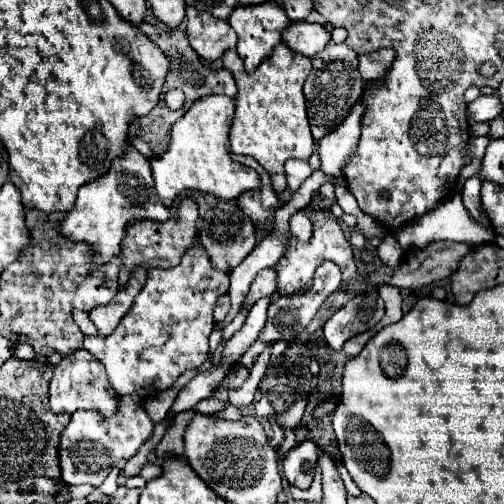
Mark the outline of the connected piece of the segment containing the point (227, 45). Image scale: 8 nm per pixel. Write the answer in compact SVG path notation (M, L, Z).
M193 6L187 8L187 36L191 48L207 62L219 60L225 50L233 50L237 34L225 20L213 18L209 12L199 12Z

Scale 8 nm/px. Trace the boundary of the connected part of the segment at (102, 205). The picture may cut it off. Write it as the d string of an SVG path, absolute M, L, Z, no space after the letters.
M129 146L129 150L113 162L111 170L103 178L93 180L87 186L79 188L75 206L59 222L59 230L61 236L65 236L71 242L89 244L97 254L93 258L93 264L101 266L109 262L113 256L119 256L119 244L125 236L129 222L139 222L139 220L165 222L169 218L171 218L171 208L165 208L155 194L149 160L143 154L139 154L133 146Z

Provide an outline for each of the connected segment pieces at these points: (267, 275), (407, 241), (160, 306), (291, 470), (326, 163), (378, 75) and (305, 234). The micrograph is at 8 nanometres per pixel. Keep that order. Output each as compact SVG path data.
M273 268L261 270L261 272L255 276L255 280L253 280L253 284L251 284L251 288L249 288L249 294L245 296L245 300L243 300L243 304L241 304L241 310L249 312L251 306L253 306L259 298L271 296L271 294L275 292L275 288L277 288L277 280L275 280L275 278L277 278L277 274L275 274Z
M453 192L453 194L449 194L449 198L445 202L439 202L437 208L433 208L429 214L423 214L415 222L403 226L397 232L397 240L401 242L401 246L405 250L407 248L423 248L423 246L437 242L437 240L455 240L455 242L463 242L467 246L477 246L477 244L493 244L495 234L491 228L485 228L481 222L477 222L471 216L471 212L463 206L461 194Z
M195 242L195 246L183 254L179 266L169 268L169 270L151 268L147 272L147 284L137 294L131 310L119 322L117 330L107 338L105 336L85 336L83 348L87 352L91 352L105 366L109 382L117 394L121 394L121 396L137 394L141 400L145 400L151 394L171 388L185 370L195 370L207 360L207 350L209 350L207 342L209 342L209 334L215 326L213 306L219 296L227 294L227 290L229 290L229 274L215 270L209 262L205 248L201 248L201 244Z
M307 440L287 452L287 456L283 458L283 474L289 484L303 490L311 486L313 476L315 476L317 456L319 456L317 448L319 446L315 442Z
M363 98L351 108L349 116L329 134L325 134L319 142L319 154L321 154L321 170L327 176L335 176L345 168L347 160L357 148L359 134L361 134L361 118L365 112Z
M379 50L371 54L359 56L359 72L365 82L377 82L383 80L383 76L389 72L389 66L395 60L395 50Z
M299 212L299 214L291 216L291 232L301 242L307 242L311 238L311 220L309 220L307 212L305 214Z

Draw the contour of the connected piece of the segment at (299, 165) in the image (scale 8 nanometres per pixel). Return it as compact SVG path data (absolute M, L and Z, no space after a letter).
M289 160L285 162L285 174L289 182L289 190L297 192L297 188L311 176L311 166L309 160Z

